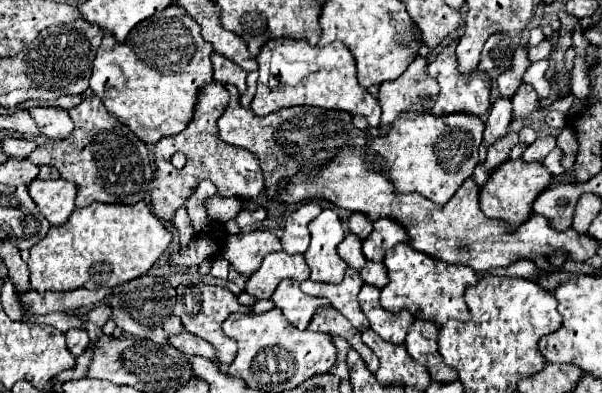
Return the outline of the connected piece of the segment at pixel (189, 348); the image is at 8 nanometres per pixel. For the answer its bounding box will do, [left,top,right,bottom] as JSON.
[169,332,213,360]

